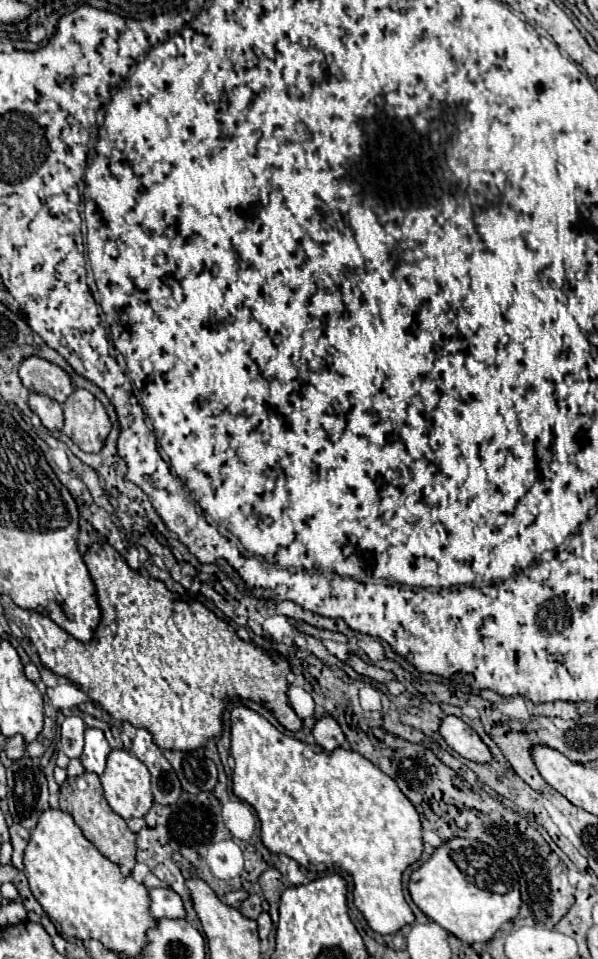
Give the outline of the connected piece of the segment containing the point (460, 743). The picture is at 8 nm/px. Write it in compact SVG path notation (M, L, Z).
M448 716L440 724L440 734L446 740L446 744L458 752L462 758L474 760L478 764L488 764L492 762L492 754L488 746L480 740L480 736L460 718Z

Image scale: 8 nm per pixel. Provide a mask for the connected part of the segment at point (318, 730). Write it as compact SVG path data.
M330 716L320 718L316 722L312 734L314 734L316 742L324 748L324 752L332 752L332 750L340 748L344 744L344 740L346 740L346 736L342 734L338 722L334 718L330 718Z

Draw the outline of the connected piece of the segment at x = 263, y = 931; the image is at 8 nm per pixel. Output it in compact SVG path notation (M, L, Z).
M262 912L260 918L256 920L258 922L258 934L260 934L260 940L266 940L270 930L272 930L272 918L268 912Z

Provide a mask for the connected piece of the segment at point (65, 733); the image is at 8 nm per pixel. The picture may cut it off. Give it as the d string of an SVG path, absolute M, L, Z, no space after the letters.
M68 716L62 722L62 730L60 730L60 744L62 744L62 752L68 758L78 758L82 754L84 748L84 730L86 724L80 716Z

